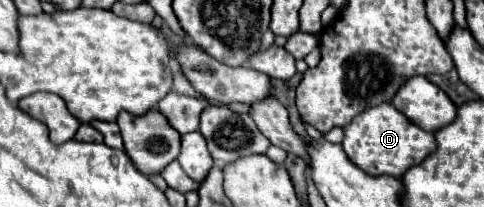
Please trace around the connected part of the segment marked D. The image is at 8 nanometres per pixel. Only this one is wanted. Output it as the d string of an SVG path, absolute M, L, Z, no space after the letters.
M390 102L372 106L358 114L346 128L342 140L344 152L348 158L360 166L370 176L394 176L402 178L404 172L422 160L426 160L436 150L434 134L422 130L414 122L410 122L400 110L396 110Z

